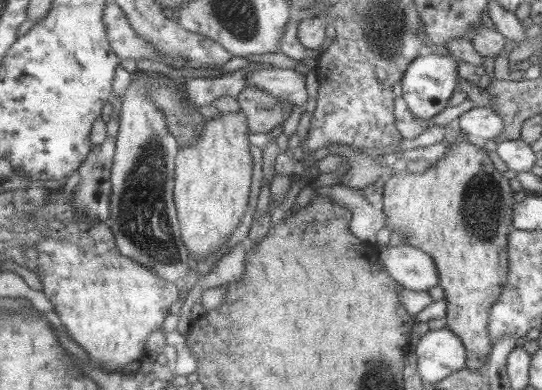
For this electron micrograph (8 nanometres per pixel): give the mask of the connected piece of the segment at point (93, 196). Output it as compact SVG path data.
M107 138L101 145L95 146L89 158L79 169L80 180L74 187L77 198L77 210L84 212L98 222L106 223L110 218L110 197L112 196L112 167L117 150L117 138Z

